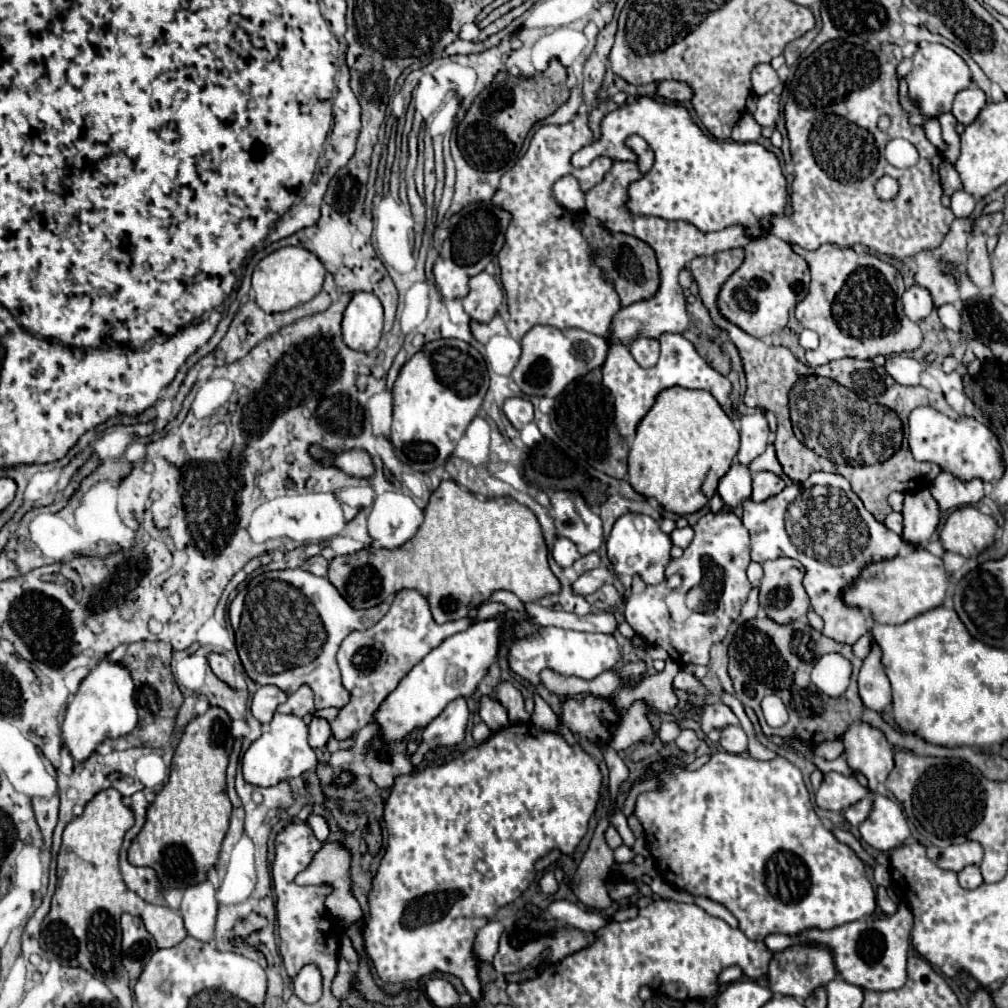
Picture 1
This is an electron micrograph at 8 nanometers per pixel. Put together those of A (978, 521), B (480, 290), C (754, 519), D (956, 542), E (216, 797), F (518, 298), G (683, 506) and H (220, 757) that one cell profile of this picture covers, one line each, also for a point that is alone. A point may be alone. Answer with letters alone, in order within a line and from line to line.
A D
B
C
E H
F
G

